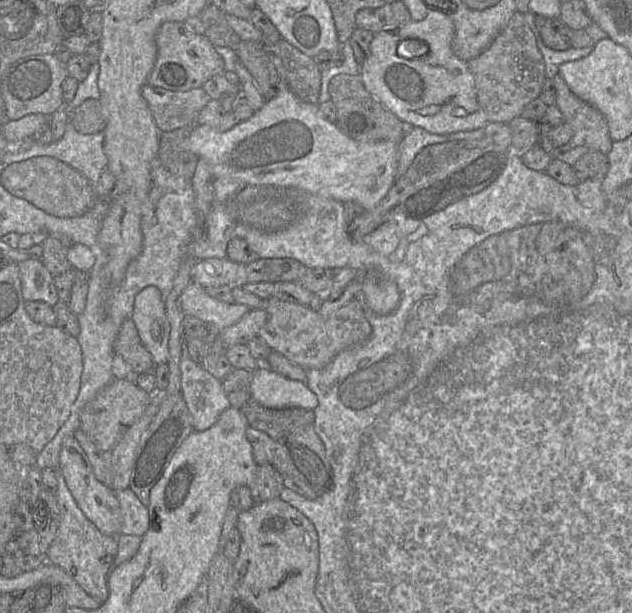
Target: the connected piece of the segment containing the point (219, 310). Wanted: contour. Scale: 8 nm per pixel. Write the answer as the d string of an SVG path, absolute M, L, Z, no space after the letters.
M191 282L181 295L185 315L194 316L205 323L213 323L224 329L238 322L251 310L243 304L227 304L209 296L204 287Z

